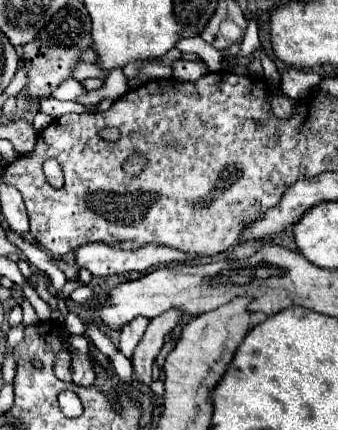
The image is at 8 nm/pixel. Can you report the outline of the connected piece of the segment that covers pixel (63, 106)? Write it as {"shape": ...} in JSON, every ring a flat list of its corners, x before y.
{"shape":[[48,97,48,99,42,99,40,103,40,111,46,113,46,115,52,115,54,119,66,115,66,113,86,113,88,107,84,107,82,103,76,103,76,101,60,101,60,99,54,99,54,97]]}

